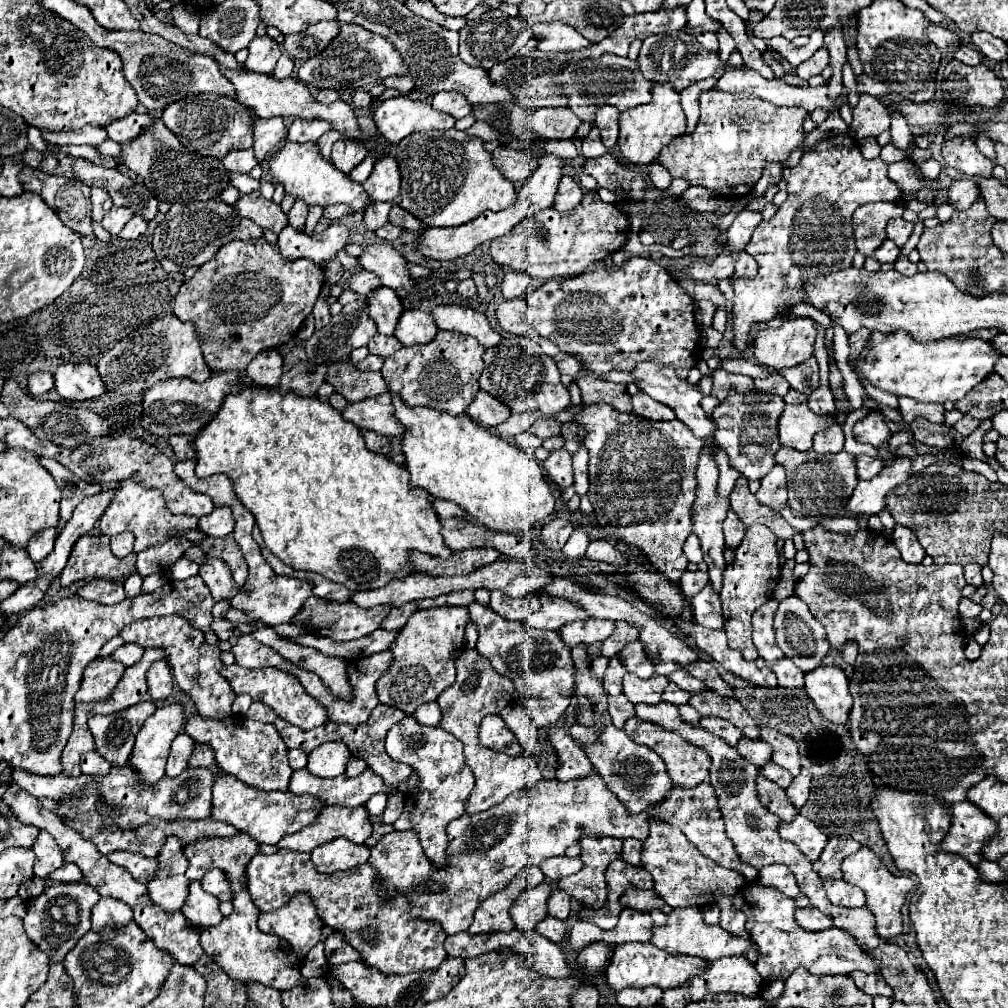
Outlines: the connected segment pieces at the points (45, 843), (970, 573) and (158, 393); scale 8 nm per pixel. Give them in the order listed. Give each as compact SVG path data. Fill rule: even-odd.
M39 830L37 840L33 842L33 852L37 856L37 862L35 862L37 878L49 878L51 872L63 866L63 852L45 830Z
M967 564L965 566L965 580L971 586L981 586L983 578L981 578L981 566L979 564Z
M215 372L205 382L193 382L185 378L175 380L163 380L157 382L153 388L147 388L141 396L141 426L145 432L155 436L171 436L171 434L189 434L195 436L201 426L205 426L213 414L219 410L223 398L231 392L237 392L237 388L243 384L237 372Z

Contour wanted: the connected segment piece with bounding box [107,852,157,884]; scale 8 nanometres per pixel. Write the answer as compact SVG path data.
M111 852L107 858L113 864L125 868L135 880L141 880L143 884L147 884L157 872L157 858L147 858L133 852Z

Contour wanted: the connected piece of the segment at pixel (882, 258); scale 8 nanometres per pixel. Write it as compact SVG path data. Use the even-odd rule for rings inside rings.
M885 240L881 244L881 248L877 248L877 252L873 252L873 258L881 264L885 262L895 262L899 256L899 248L893 244L893 240Z

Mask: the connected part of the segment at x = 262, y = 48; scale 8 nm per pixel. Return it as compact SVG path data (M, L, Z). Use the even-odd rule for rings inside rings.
M255 36L249 44L249 56L245 68L251 72L269 74L273 72L281 54L283 52L279 52L279 44L275 40L271 40L269 36Z

